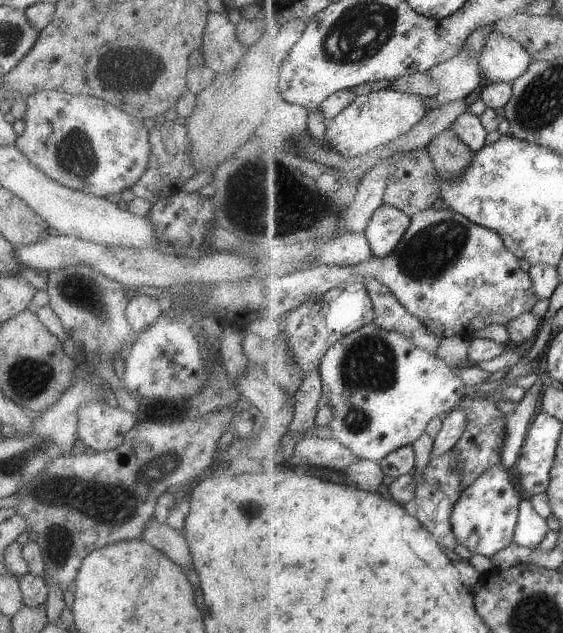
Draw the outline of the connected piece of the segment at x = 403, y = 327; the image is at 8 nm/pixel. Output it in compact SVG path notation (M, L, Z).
M375 277L367 281L365 286L370 290L376 306L376 313L378 315L375 321L389 330L400 330L412 336L416 340L418 347L428 348L434 355L438 354L442 338L431 332L429 327L418 316L411 314L401 300L397 298L397 295L386 284L383 284L383 281Z

